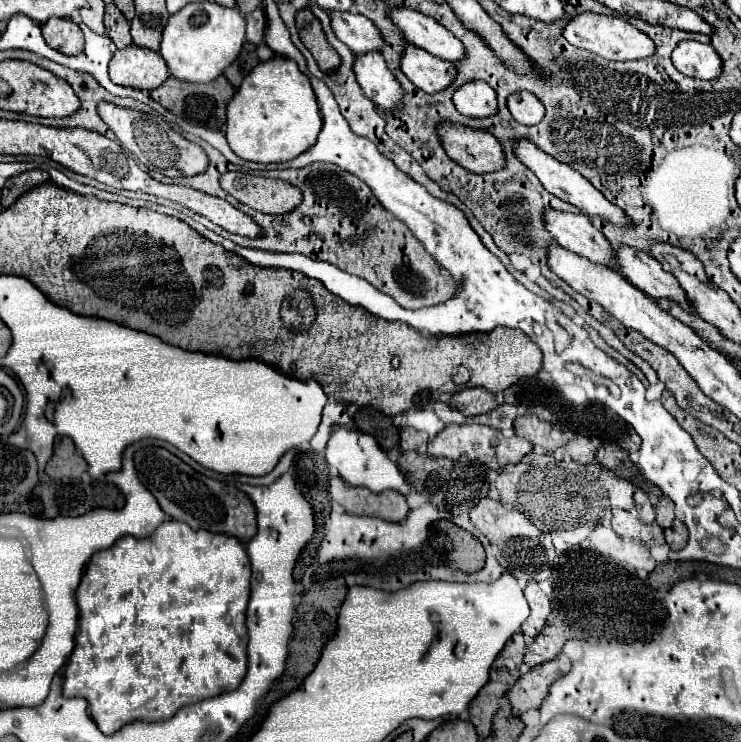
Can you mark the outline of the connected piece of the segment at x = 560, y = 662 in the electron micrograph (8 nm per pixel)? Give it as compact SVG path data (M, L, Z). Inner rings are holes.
M561 652L553 660L543 662L523 674L507 692L513 706L513 716L521 716L531 708L541 706L549 694L549 686L563 674L571 670L571 660Z

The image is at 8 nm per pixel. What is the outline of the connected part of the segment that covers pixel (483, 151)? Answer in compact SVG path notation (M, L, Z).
M443 124L439 128L439 136L449 158L457 160L457 164L467 168L469 172L487 174L497 172L505 166L503 146L489 132L457 124Z

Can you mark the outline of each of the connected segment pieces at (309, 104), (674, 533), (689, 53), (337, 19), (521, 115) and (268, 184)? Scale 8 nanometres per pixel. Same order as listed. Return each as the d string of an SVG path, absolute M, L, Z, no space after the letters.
M283 56L259 62L227 104L227 142L243 160L261 164L291 160L313 146L319 130L321 116L311 82L293 60Z
M675 520L667 530L665 530L665 540L671 546L671 550L681 550L687 542L687 526L681 520Z
M693 40L679 42L671 58L681 74L697 80L715 80L721 76L723 70L719 54L711 46Z
M331 12L331 26L335 36L349 46L353 54L369 54L381 52L385 40L379 28L369 22L363 14L357 12Z
M525 90L511 94L511 98L507 100L507 108L513 114L513 118L525 126L539 124L545 116L545 106L541 104L541 100Z
M225 172L221 174L219 184L241 204L265 214L285 214L301 202L301 192L295 186L283 180L253 176L249 172Z

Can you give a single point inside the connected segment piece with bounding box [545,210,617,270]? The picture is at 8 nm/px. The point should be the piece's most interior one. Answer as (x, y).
(574, 232)

